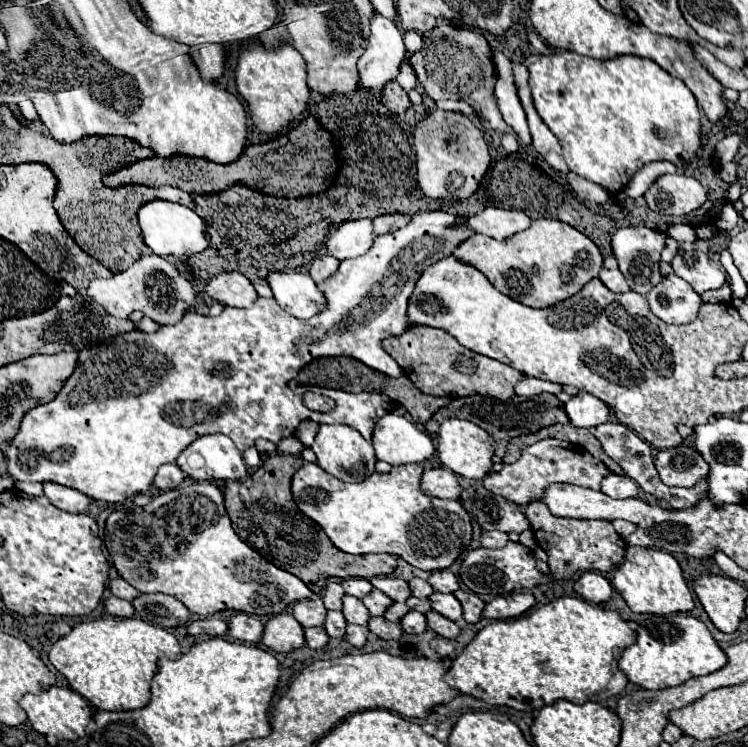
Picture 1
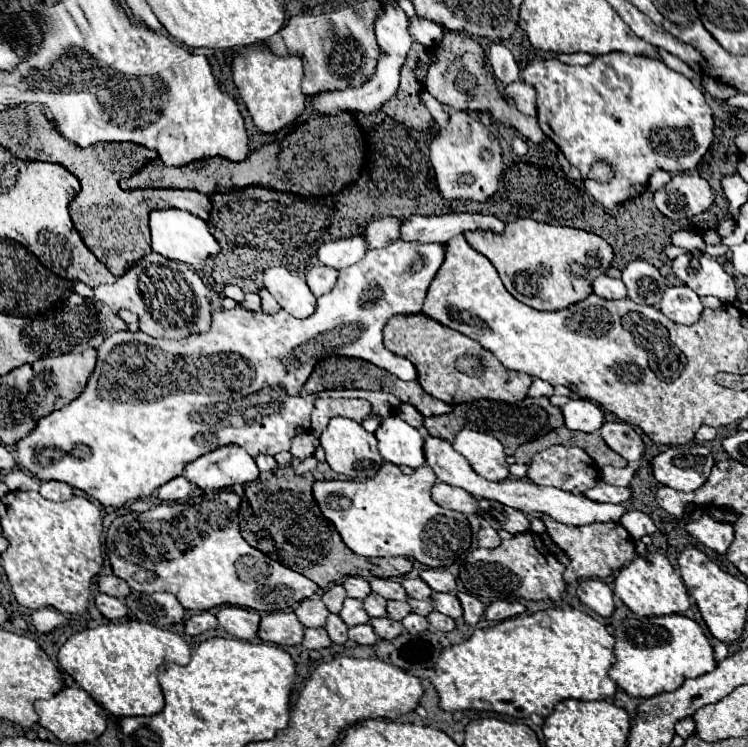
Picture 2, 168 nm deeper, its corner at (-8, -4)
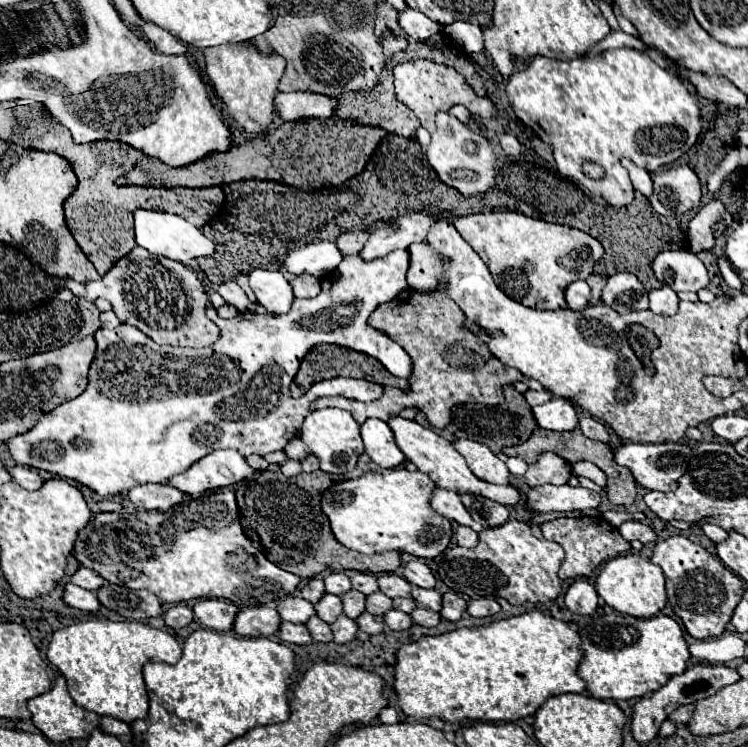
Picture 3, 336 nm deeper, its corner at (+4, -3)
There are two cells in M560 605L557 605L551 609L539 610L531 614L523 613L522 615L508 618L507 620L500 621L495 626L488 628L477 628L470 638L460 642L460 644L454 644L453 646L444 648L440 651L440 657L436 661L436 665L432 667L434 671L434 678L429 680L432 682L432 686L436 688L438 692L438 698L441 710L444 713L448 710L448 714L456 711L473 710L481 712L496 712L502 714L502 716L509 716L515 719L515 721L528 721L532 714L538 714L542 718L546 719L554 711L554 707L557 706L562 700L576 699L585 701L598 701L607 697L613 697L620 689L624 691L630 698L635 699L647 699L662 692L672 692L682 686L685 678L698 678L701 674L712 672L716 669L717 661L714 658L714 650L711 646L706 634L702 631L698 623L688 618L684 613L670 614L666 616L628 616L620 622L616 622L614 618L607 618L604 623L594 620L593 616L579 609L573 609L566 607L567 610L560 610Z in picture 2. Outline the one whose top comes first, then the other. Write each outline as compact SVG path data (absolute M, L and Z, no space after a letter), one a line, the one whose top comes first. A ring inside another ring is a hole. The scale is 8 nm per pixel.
M559 607L523 613L495 626L477 628L467 640L442 649L436 665L432 667L435 676L429 680L438 692L440 712L448 710L450 715L462 710L496 712L515 721L528 721L532 714L546 719L562 700L598 701L615 696L619 688L608 677L614 661L615 638L605 624L594 620L591 614L570 607L560 610Z
M684 613L666 616L628 616L620 622L607 618L606 629L615 638L614 661L608 677L630 698L647 699L682 686L685 678L698 678L716 669L714 650L698 623Z

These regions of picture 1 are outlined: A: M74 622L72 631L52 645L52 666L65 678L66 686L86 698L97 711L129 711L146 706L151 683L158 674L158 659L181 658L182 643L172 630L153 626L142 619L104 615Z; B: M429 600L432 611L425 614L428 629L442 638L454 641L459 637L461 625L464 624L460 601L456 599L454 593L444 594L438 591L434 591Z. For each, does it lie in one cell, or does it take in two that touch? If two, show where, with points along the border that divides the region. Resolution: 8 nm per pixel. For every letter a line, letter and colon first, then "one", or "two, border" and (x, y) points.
A: one
B: two, border (432, 611), (438, 611), (460, 625)

